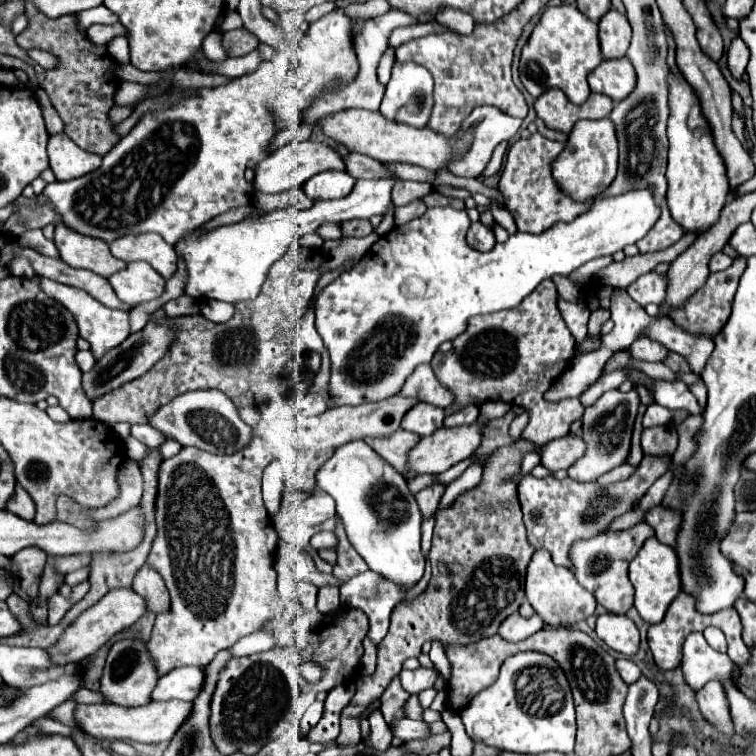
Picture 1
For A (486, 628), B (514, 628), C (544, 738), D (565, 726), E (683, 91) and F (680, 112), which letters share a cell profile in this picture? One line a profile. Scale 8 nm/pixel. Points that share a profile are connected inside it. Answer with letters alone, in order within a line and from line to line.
A
B
C D
E F

